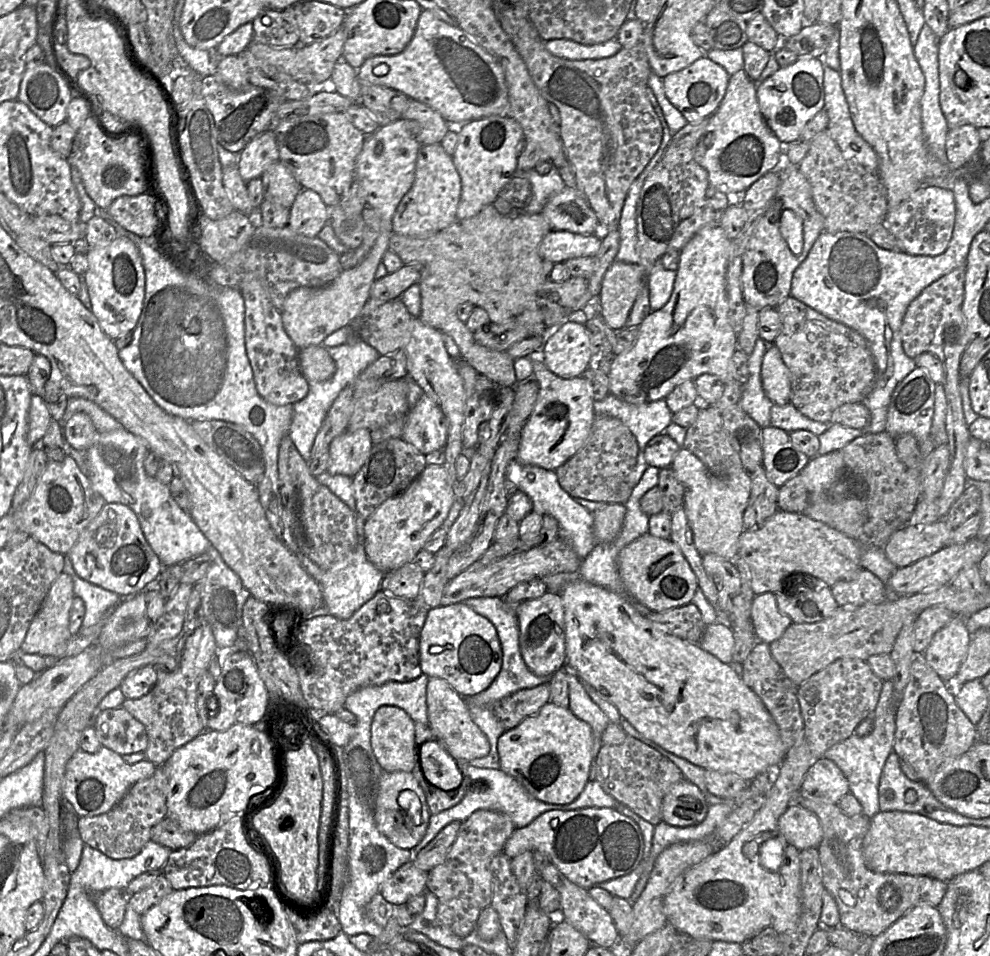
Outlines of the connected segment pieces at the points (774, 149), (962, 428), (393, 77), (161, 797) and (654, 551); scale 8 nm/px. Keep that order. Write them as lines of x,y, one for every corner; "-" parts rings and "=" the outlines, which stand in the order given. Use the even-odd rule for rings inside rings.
739,70
730,76
724,98
709,118
694,156
707,170
710,186
729,194
746,191
753,182
776,168
784,147
760,111
756,83
744,70
=
964,266
952,270
927,286
908,306
900,327
902,347
906,355
914,359
917,355
930,352
938,357
943,366
942,384
947,402
946,431
949,447
949,468
937,497
940,519
944,518
953,503
960,497
967,485
967,477
963,467
970,434
965,422
959,390
960,358
965,351
970,336
963,316
=
422,10
414,36
406,48
399,54
396,55
378,55
367,59
362,66
357,70
357,77
360,85
362,84
371,84
377,86
387,87
398,92
403,93
409,99
416,100
421,102
430,108
437,111
447,122
448,124
452,123
469,123
473,120
485,118
492,115
508,115
508,104
509,104
509,93
508,87
505,80
504,72
501,66
497,63
492,55
490,55
486,50
484,50
480,45
475,43
463,30
458,26
452,26
443,20
441,20
435,13
429,10
-
385,64
389,67
387,74
385,75
375,75
375,68
378,65
=
168,760
157,767
154,774
136,782
110,811
78,819
78,831
83,842
112,859
132,858
140,853
151,840
151,830
167,816
167,795
169,793
170,767
=
648,532
629,543
620,551
618,555
618,571
629,596
652,612
662,612
691,603
698,588
697,578
680,548
671,539
658,538

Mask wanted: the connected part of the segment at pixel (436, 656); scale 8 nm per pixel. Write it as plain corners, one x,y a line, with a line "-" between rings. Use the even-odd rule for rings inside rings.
464,602
428,610
420,633
422,673
446,680
460,695
469,697
488,688
499,674
503,652
493,623

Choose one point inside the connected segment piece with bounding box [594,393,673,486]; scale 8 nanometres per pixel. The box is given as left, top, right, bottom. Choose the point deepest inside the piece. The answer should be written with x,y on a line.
645,421

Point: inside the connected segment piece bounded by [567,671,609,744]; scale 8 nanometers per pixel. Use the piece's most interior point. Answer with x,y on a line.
581,705

